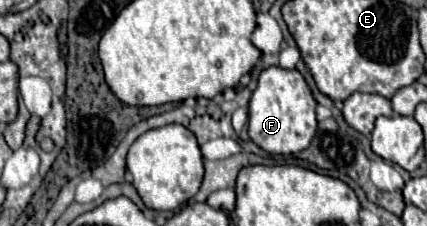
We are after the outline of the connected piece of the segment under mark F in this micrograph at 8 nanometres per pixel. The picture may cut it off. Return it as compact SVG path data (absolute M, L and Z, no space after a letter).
M268 67L258 79L258 87L252 93L248 105L248 135L250 139L272 155L290 155L304 151L318 129L316 121L316 101L310 93L300 71Z

